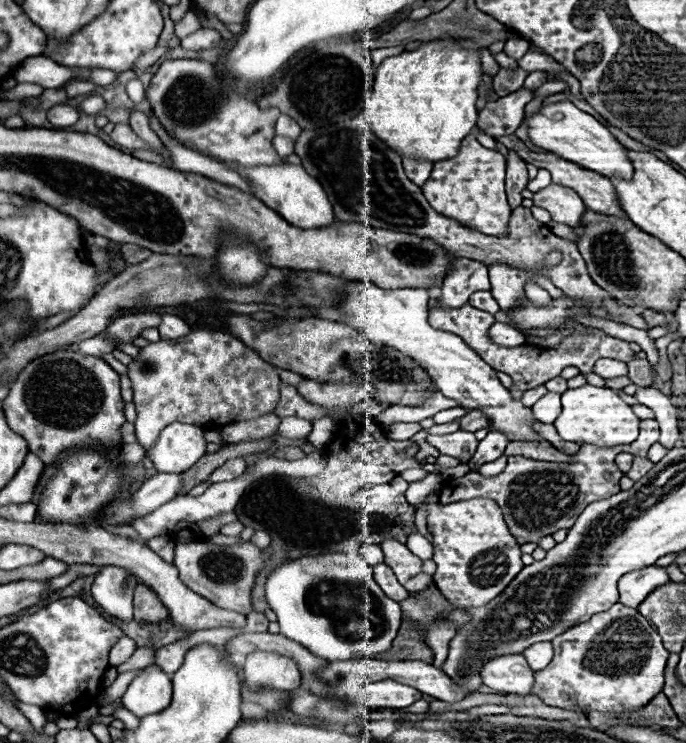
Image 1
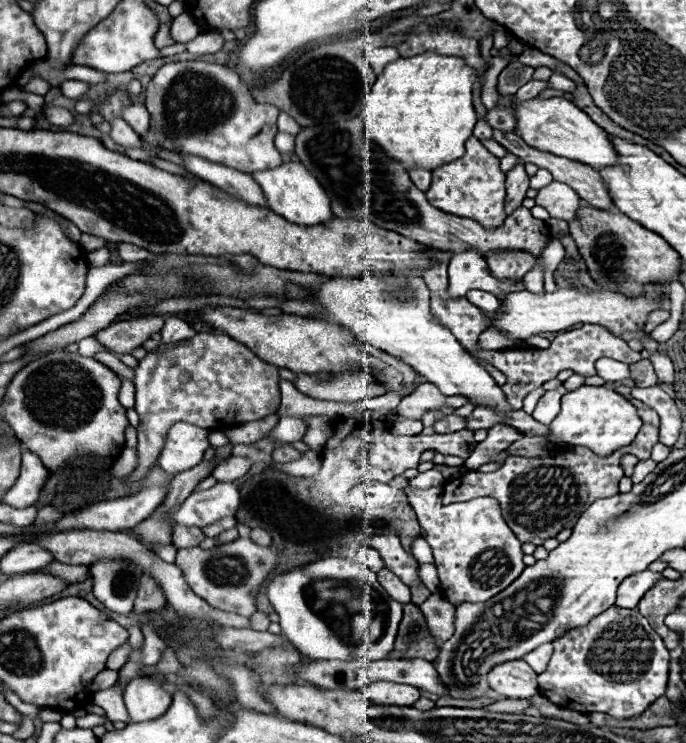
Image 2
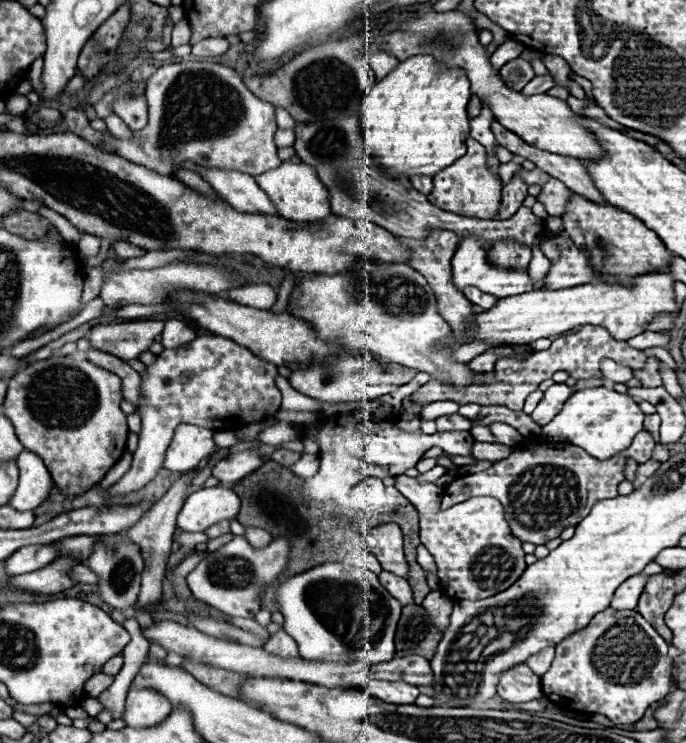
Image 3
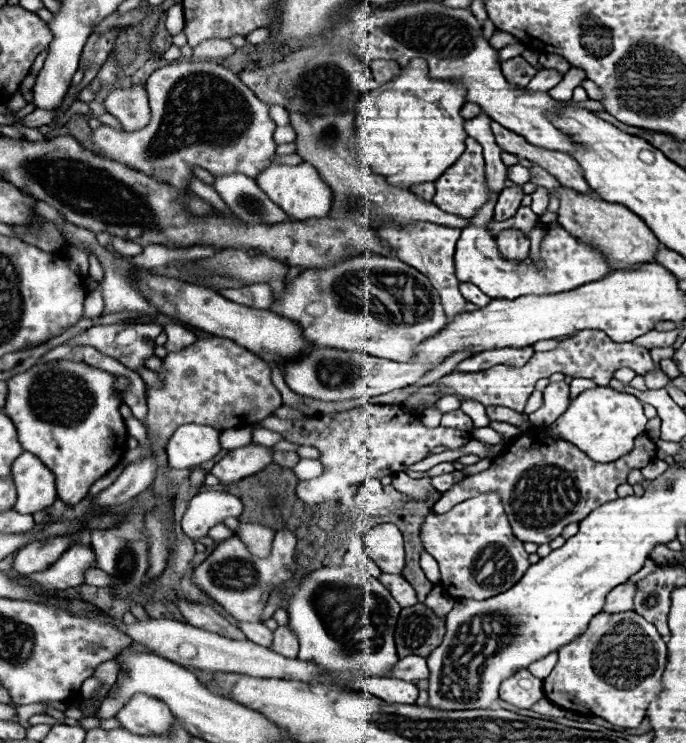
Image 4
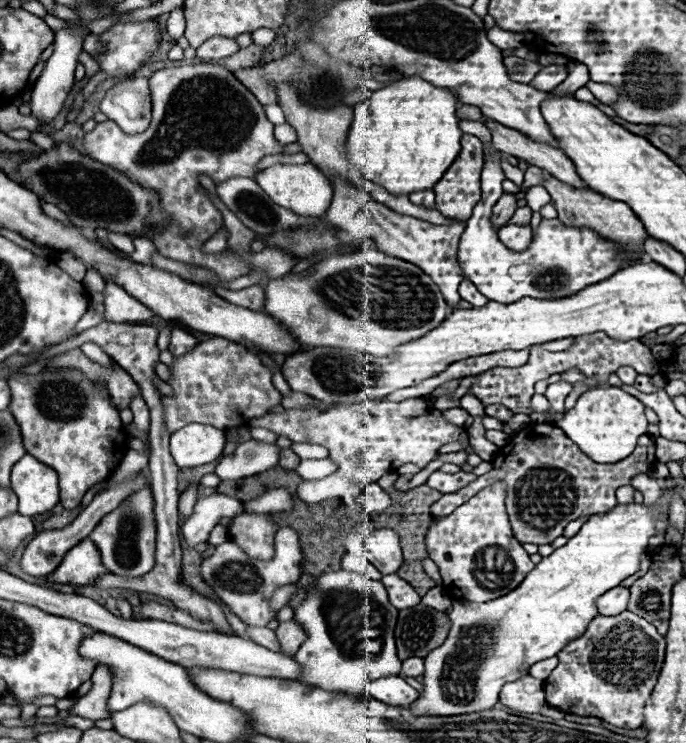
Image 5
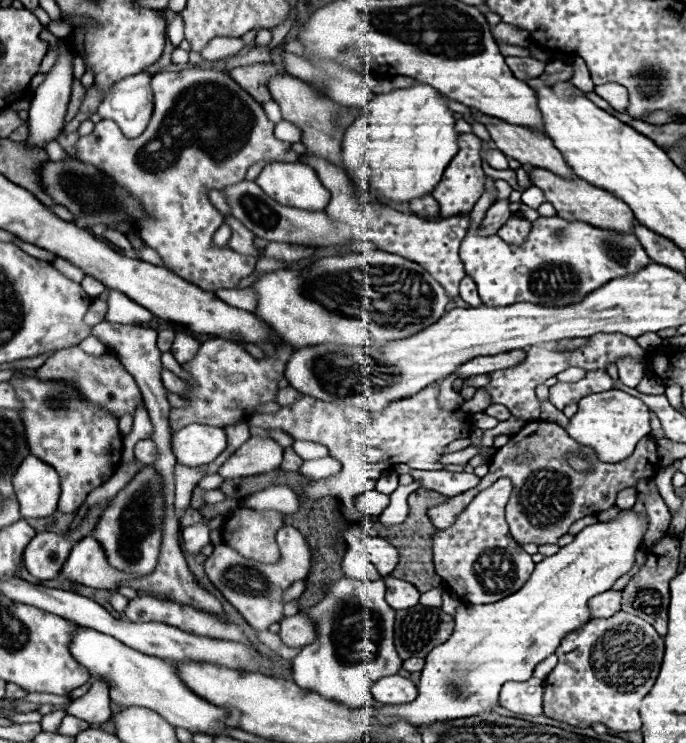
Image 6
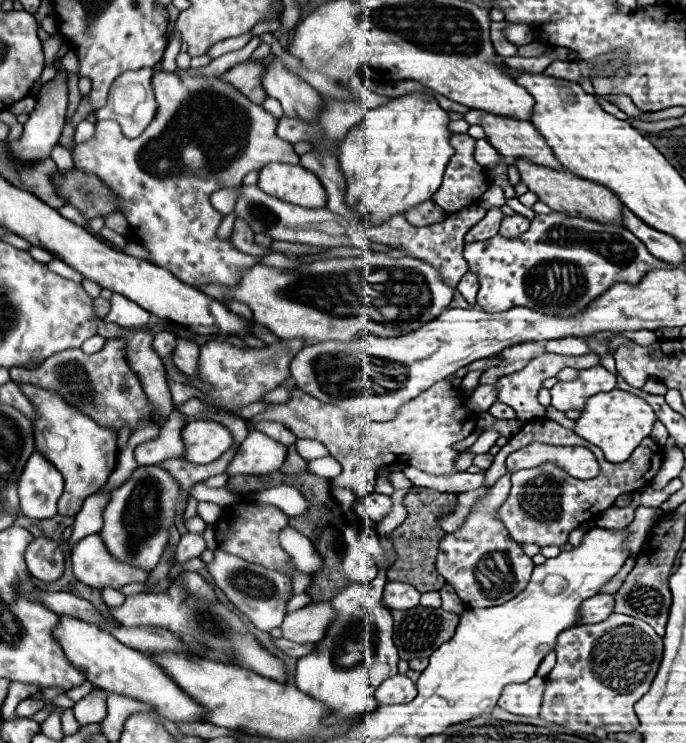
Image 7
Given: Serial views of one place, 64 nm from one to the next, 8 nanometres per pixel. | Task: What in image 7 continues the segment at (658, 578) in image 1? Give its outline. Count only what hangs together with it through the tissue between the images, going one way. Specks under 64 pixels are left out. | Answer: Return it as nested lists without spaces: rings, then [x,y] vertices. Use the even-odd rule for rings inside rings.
[[[596,594],[588,598],[588,602],[582,602],[580,608],[580,624],[596,624],[606,620],[614,610],[614,602],[610,594]]]

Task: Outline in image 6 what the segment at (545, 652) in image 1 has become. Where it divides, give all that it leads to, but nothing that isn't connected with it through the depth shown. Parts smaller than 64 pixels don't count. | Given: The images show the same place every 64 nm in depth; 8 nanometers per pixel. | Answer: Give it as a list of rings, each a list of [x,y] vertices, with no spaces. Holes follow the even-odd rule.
[[[552,654],[552,656],[548,656],[544,662],[540,662],[538,666],[536,666],[536,670],[534,670],[534,676],[536,678],[540,678],[540,680],[544,680],[550,672],[552,672],[552,668],[556,666],[556,656]]]

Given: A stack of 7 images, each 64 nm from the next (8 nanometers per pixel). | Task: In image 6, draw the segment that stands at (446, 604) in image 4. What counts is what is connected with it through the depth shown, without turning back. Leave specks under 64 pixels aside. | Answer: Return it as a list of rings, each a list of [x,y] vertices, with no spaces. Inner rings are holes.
[[[434,588],[434,590],[428,590],[420,596],[420,604],[424,606],[442,606],[442,590],[440,588]]]

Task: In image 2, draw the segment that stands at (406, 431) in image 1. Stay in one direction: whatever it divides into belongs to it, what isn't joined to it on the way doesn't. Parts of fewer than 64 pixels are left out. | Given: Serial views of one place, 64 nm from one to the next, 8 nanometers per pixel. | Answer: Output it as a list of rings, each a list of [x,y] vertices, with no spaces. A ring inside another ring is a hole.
[[[398,418],[392,424],[392,432],[400,434],[400,436],[412,436],[412,434],[420,434],[422,432],[422,422],[414,420],[414,418]]]

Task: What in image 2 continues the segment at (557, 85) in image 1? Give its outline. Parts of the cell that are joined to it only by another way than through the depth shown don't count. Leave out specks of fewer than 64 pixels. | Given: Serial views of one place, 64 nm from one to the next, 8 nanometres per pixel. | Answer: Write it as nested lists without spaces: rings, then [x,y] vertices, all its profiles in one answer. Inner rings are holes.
[[[552,72],[550,80],[548,80],[548,88],[554,88],[554,90],[562,90],[562,92],[574,92],[576,90],[576,84],[566,78],[564,74],[560,72]]]

